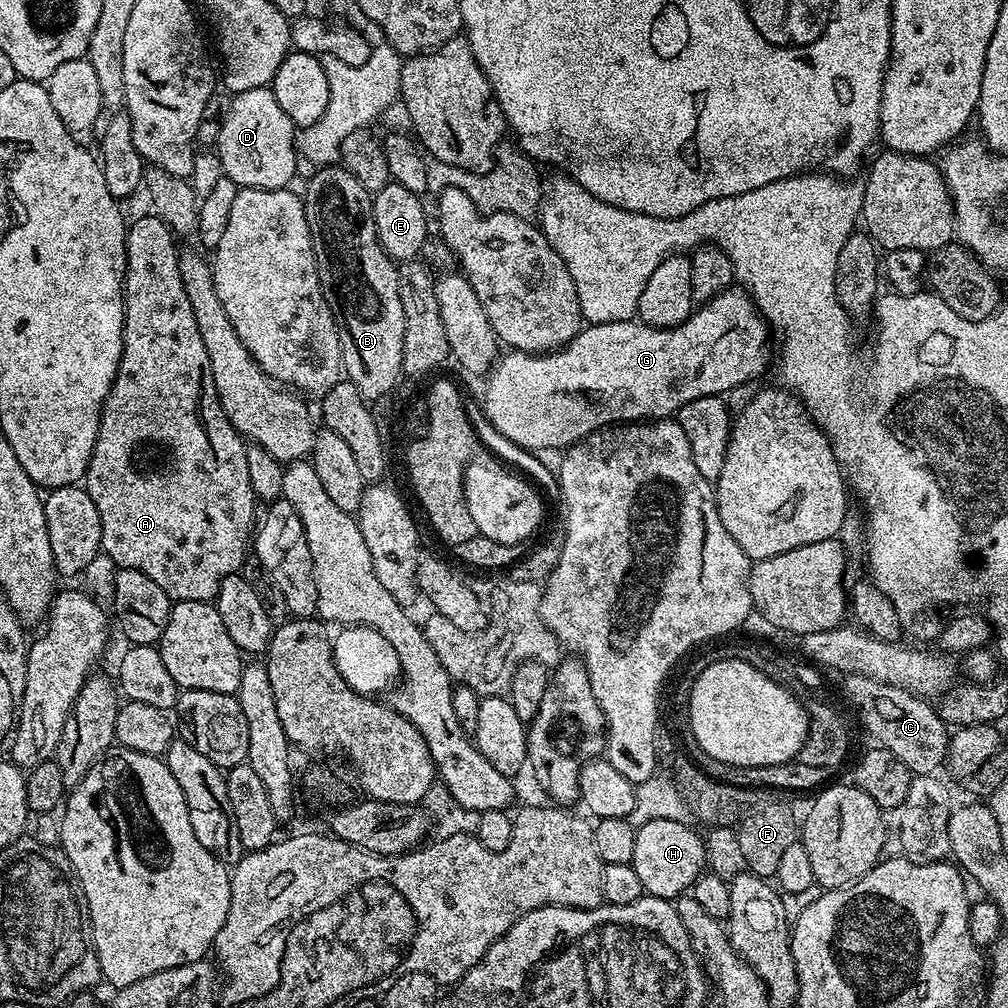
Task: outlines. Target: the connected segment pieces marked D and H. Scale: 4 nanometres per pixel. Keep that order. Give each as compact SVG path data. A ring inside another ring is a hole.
M271 87L246 90L231 97L226 118L220 122L218 142L214 149L219 156L224 175L228 176L240 188L288 188L292 175L296 172L298 153L294 143L294 125L286 118L286 110L278 106L278 98L274 98Z
M655 820L637 827L631 864L647 895L675 901L677 896L685 895L705 871L705 837L686 825L684 820Z

